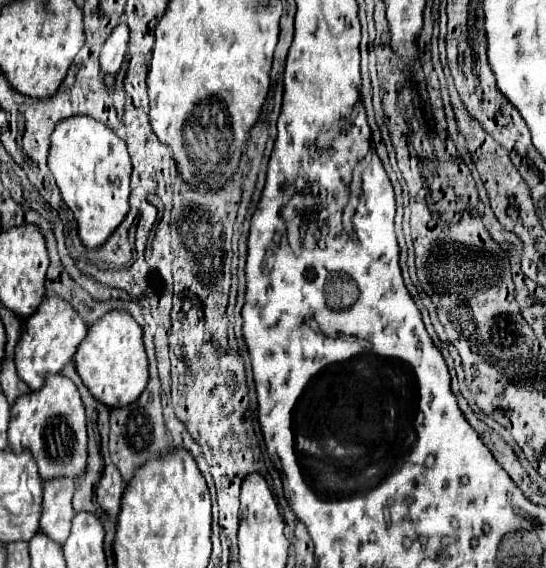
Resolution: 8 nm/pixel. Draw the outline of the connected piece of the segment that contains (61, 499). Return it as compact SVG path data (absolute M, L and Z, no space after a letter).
M56 479L56 483L44 483L40 531L58 545L62 545L70 535L70 521L74 517L74 489L74 479Z

